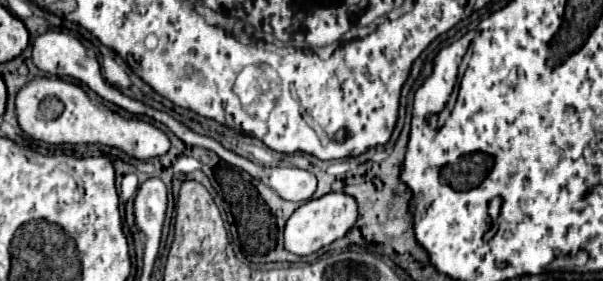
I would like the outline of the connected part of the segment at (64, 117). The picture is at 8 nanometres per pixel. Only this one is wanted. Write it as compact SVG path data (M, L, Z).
M50 77L32 79L16 95L16 115L18 115L20 127L22 127L22 131L26 135L30 135L32 139L44 141L44 143L52 143L52 145L64 145L64 143L102 143L102 145L110 145L110 147L122 149L124 153L128 153L134 159L158 157L158 155L164 155L170 149L168 135L164 131L160 131L158 127L154 127L152 123L146 123L142 119L124 119L122 115L118 115L116 111L110 111L110 109L102 111L96 105L92 105L88 95L78 85L66 83L62 79L50 79Z

